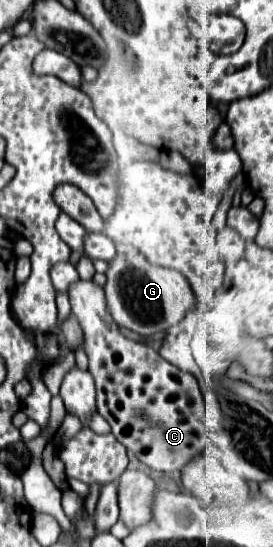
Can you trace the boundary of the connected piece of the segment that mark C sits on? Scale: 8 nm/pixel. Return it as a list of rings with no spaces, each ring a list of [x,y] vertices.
[[[78,279],[76,283],[70,285],[68,295],[70,295],[72,313],[76,315],[76,319],[80,321],[80,325],[82,325],[82,329],[84,329],[84,337],[86,337],[84,351],[86,351],[86,355],[88,355],[88,359],[90,359],[88,371],[92,373],[92,377],[94,377],[94,381],[96,381],[98,413],[110,423],[114,437],[116,437],[128,451],[132,451],[144,465],[148,465],[148,467],[154,469],[154,471],[162,471],[162,473],[166,473],[166,471],[180,471],[188,461],[192,461],[194,453],[196,453],[198,449],[204,449],[204,445],[206,445],[206,433],[208,433],[208,429],[206,429],[206,425],[204,425],[204,399],[202,399],[202,395],[200,395],[200,387],[198,387],[196,377],[190,375],[190,373],[180,371],[178,367],[174,367],[172,363],[168,363],[166,359],[162,359],[162,357],[158,355],[158,351],[154,351],[152,347],[148,347],[148,345],[144,345],[144,343],[136,343],[136,341],[132,341],[132,339],[126,339],[126,337],[118,331],[118,325],[112,321],[112,317],[108,317],[108,309],[106,309],[106,301],[104,301],[104,291],[102,291],[102,287],[98,287],[94,281]]]

